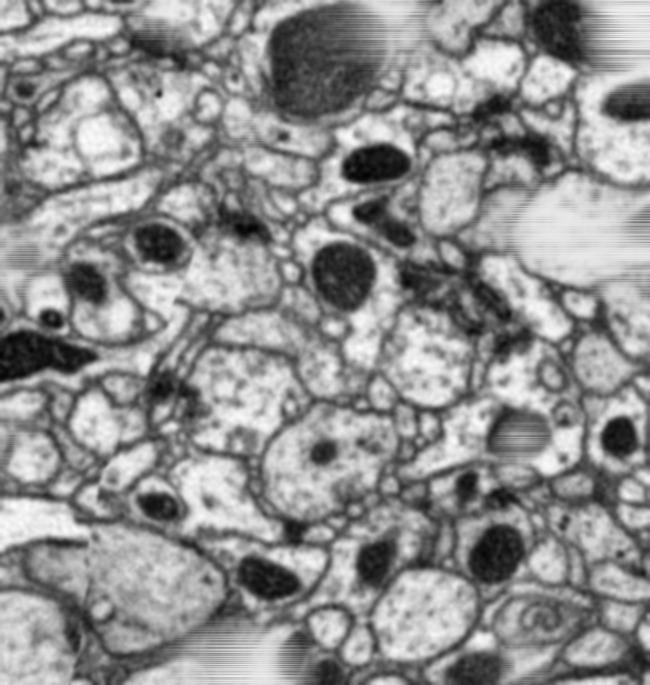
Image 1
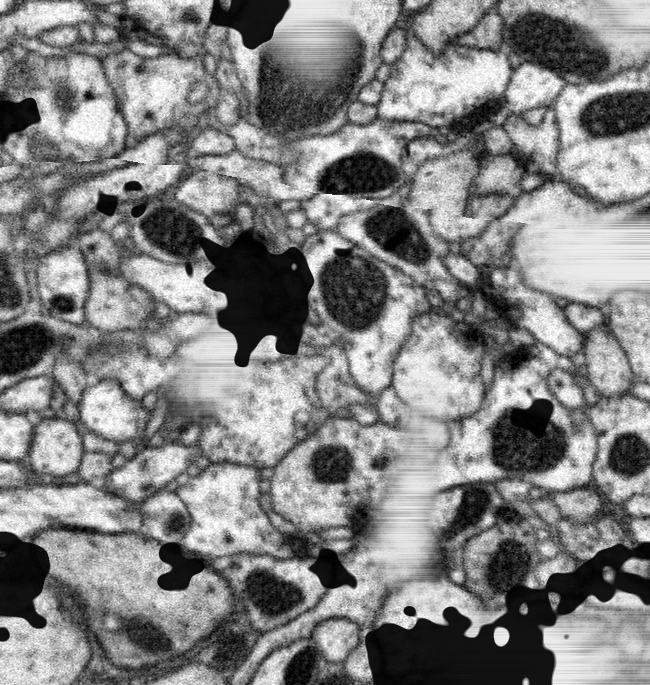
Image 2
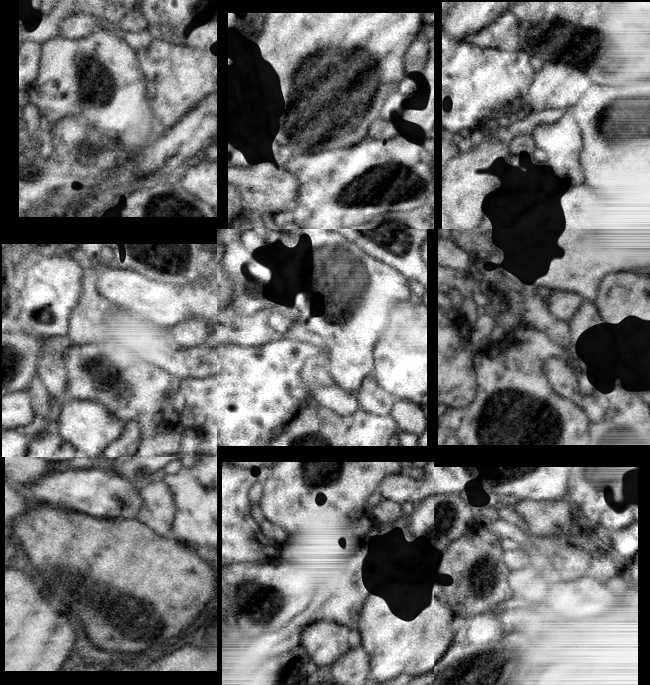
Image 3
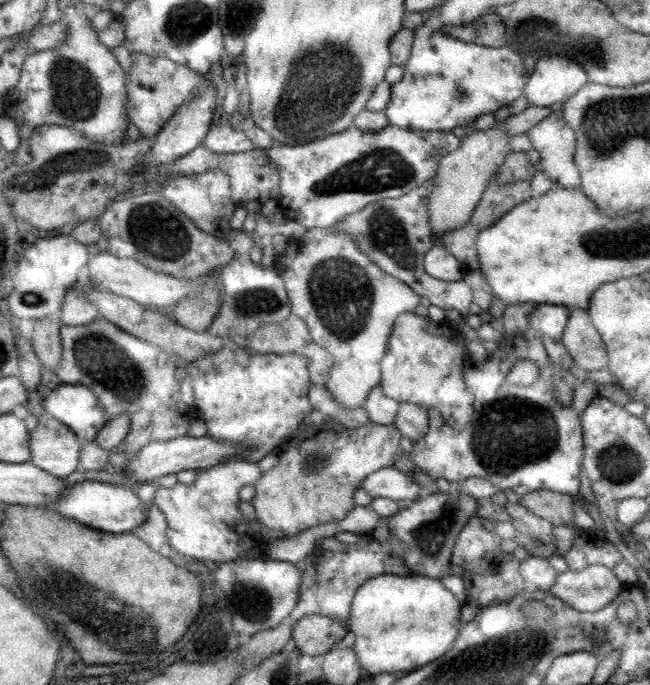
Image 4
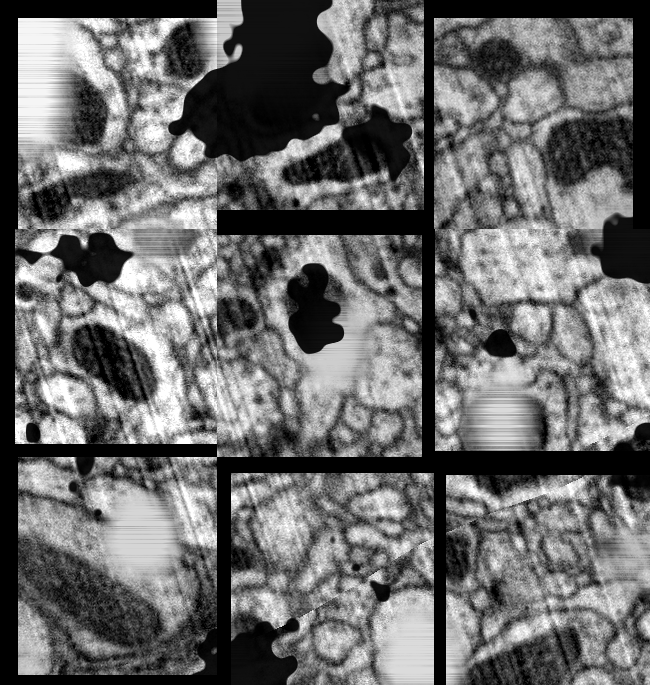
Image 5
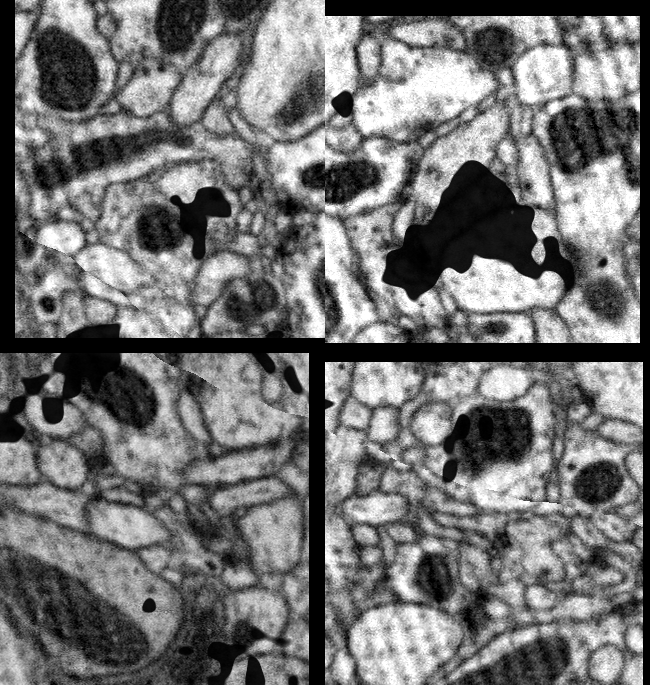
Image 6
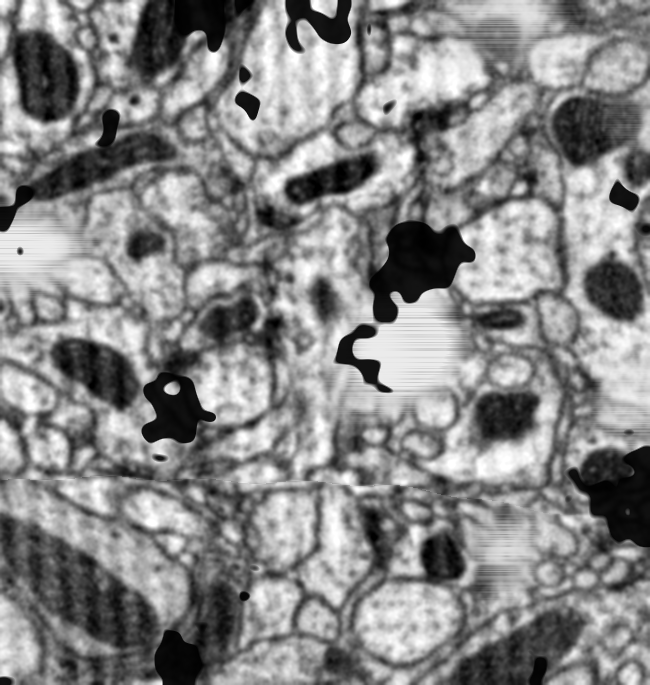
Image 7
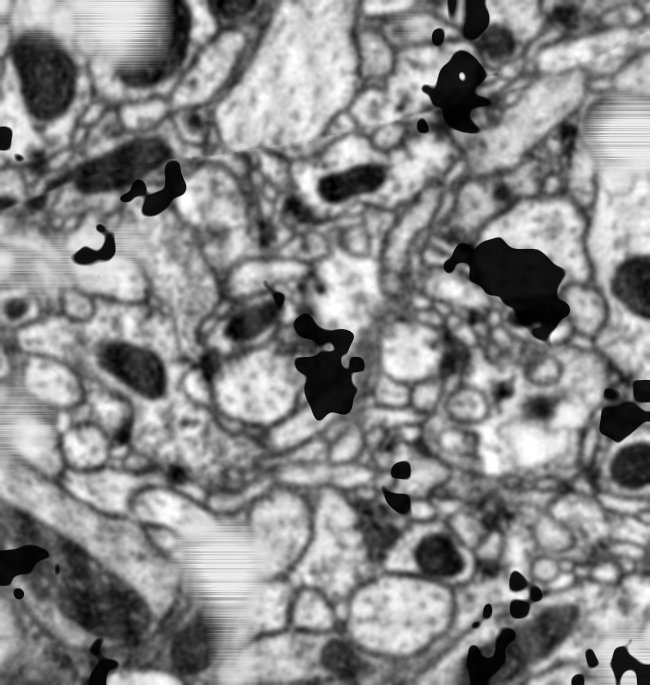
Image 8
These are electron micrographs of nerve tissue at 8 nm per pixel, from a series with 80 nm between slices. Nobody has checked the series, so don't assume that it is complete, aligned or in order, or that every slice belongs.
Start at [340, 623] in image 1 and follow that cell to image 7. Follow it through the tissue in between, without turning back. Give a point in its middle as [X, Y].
[314, 619]

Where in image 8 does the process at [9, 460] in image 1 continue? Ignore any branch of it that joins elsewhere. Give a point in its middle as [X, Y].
[86, 448]

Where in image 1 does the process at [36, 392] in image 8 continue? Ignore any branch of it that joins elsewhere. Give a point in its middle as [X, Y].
[111, 431]

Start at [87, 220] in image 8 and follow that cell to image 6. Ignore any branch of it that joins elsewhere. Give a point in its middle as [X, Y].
[66, 239]

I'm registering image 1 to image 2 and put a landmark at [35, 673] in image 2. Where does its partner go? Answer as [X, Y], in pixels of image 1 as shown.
[18, 684]

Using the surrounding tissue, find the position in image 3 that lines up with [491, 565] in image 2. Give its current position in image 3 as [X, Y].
[465, 574]

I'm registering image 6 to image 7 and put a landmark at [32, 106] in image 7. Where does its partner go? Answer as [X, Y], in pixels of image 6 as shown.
[49, 95]

